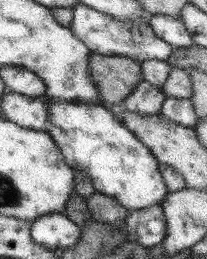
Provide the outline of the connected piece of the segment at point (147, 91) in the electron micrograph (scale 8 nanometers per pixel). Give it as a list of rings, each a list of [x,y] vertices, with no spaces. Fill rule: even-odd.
[[[145,80],[137,85],[137,89],[123,105],[127,111],[134,111],[139,115],[159,115],[167,99],[165,91]]]

